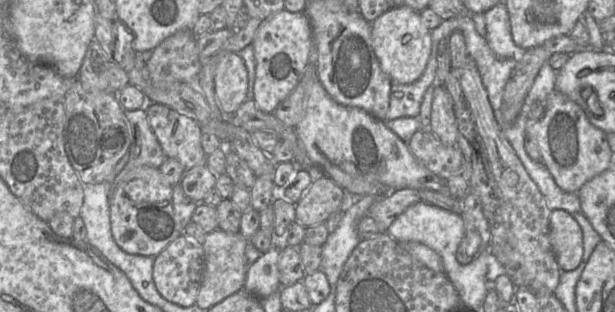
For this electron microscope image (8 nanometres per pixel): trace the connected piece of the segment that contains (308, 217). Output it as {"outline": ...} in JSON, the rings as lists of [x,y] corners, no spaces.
{"outline":[[[326,175],[315,176],[311,186],[296,203],[295,221],[305,228],[324,223],[332,213],[342,209],[344,192],[338,184]]]}

